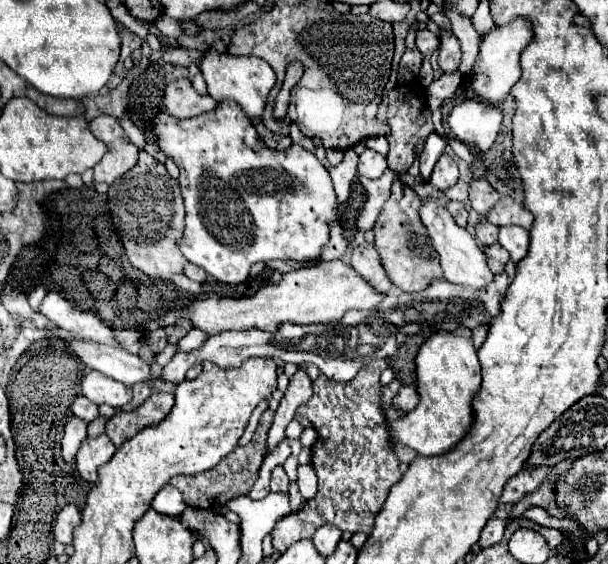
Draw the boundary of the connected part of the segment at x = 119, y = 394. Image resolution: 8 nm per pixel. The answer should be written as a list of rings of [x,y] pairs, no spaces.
[[[90,371],[82,379],[82,395],[96,405],[106,403],[114,409],[120,409],[132,399],[132,389],[98,371]]]

